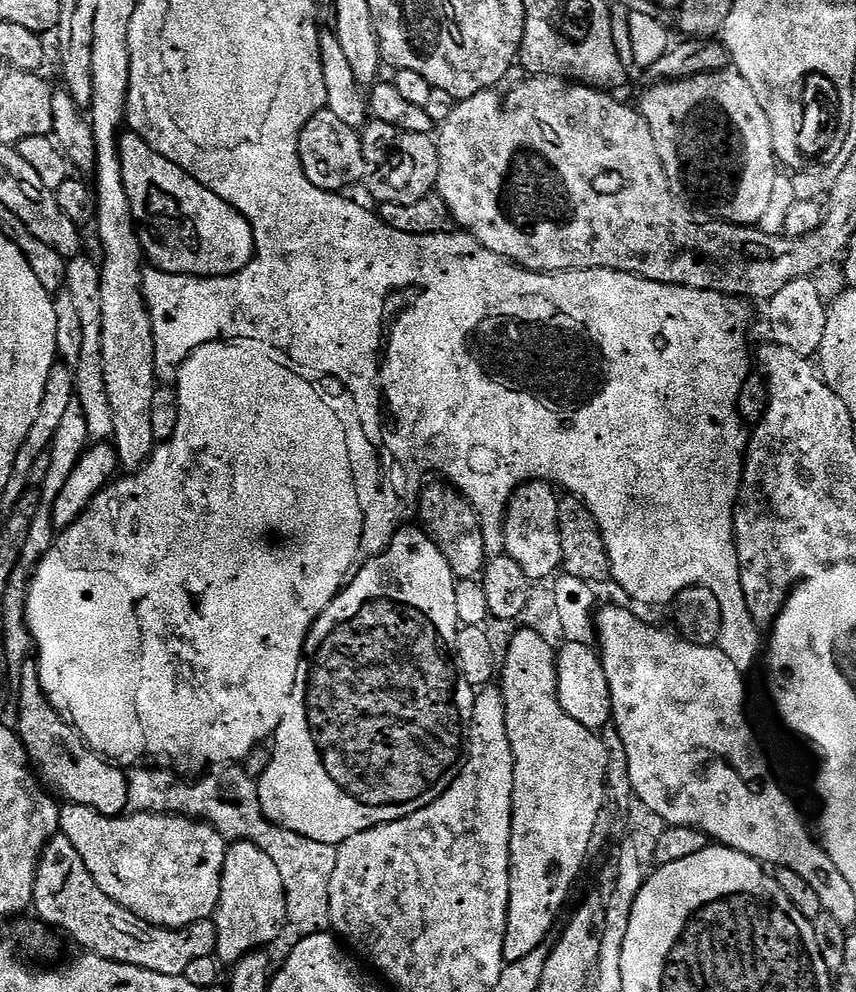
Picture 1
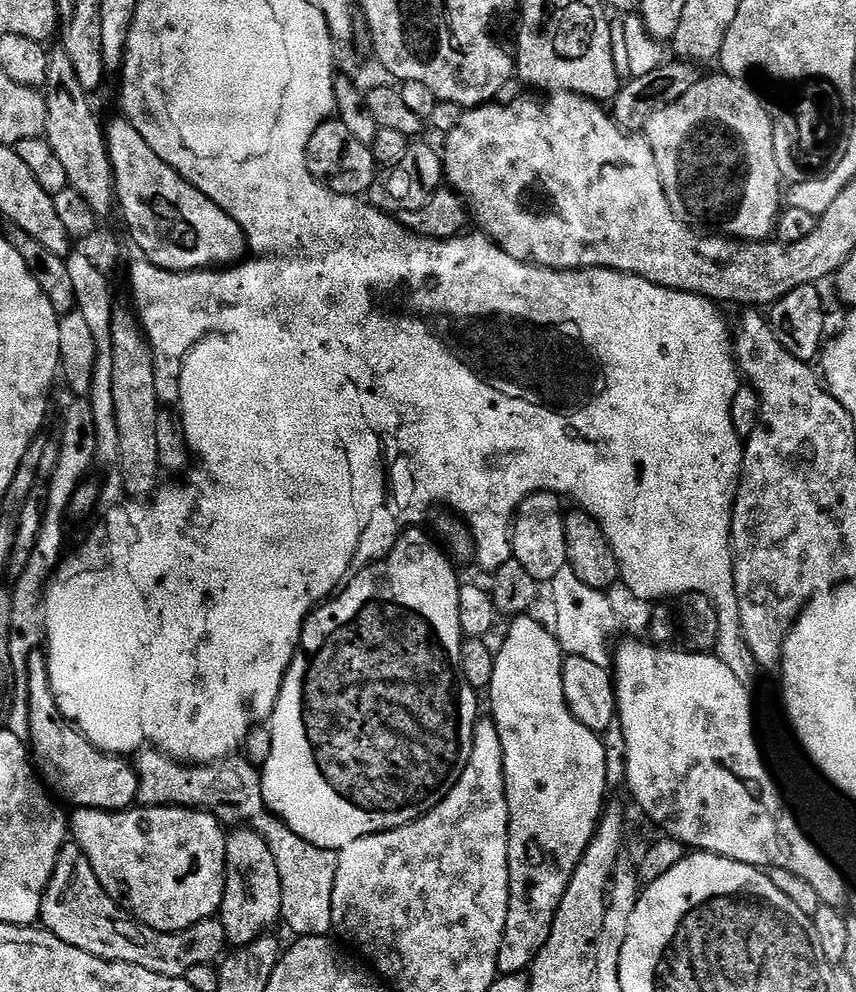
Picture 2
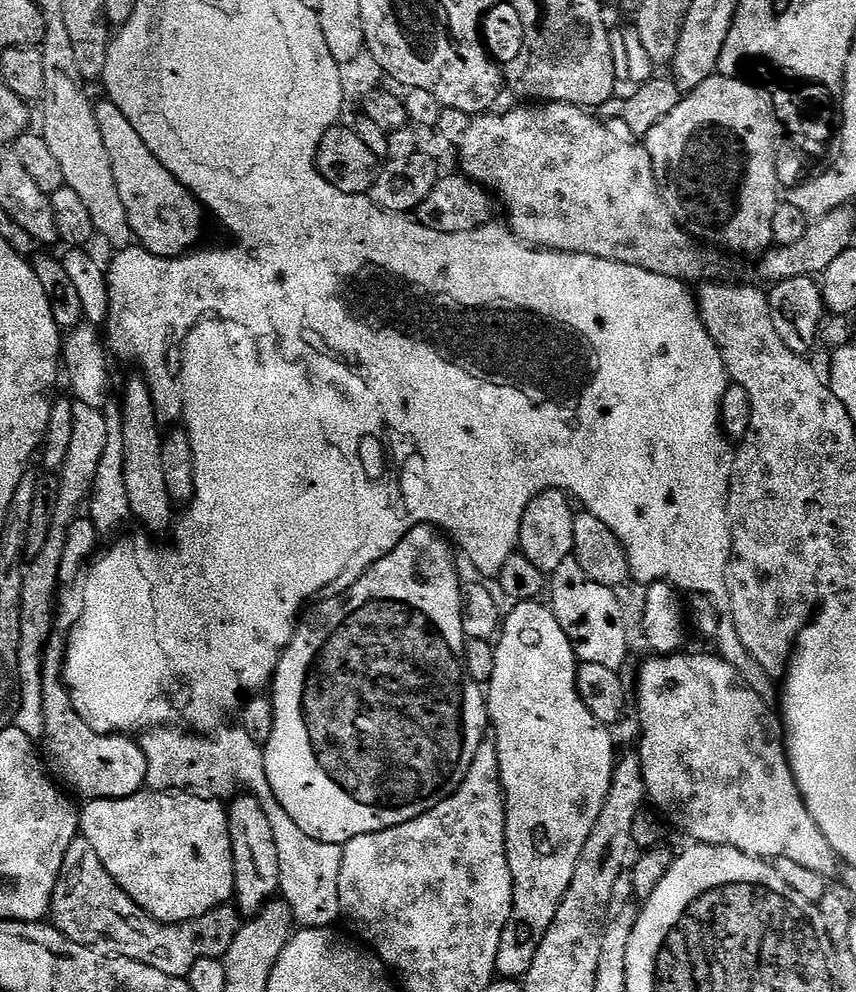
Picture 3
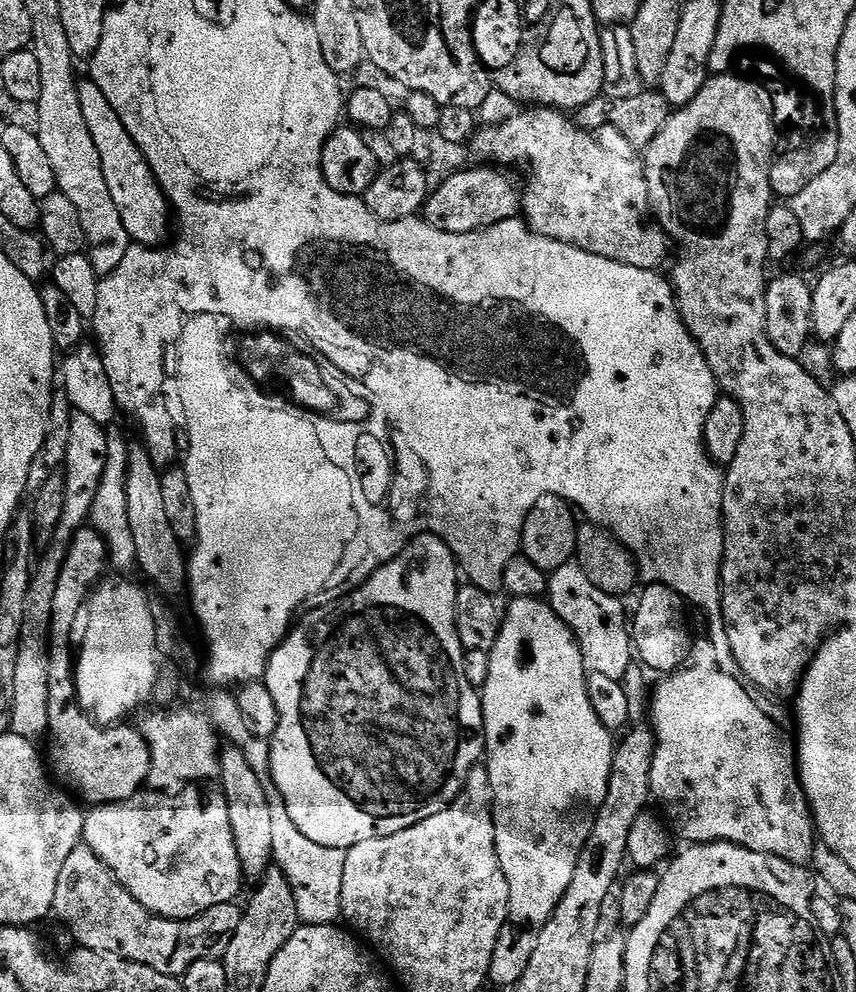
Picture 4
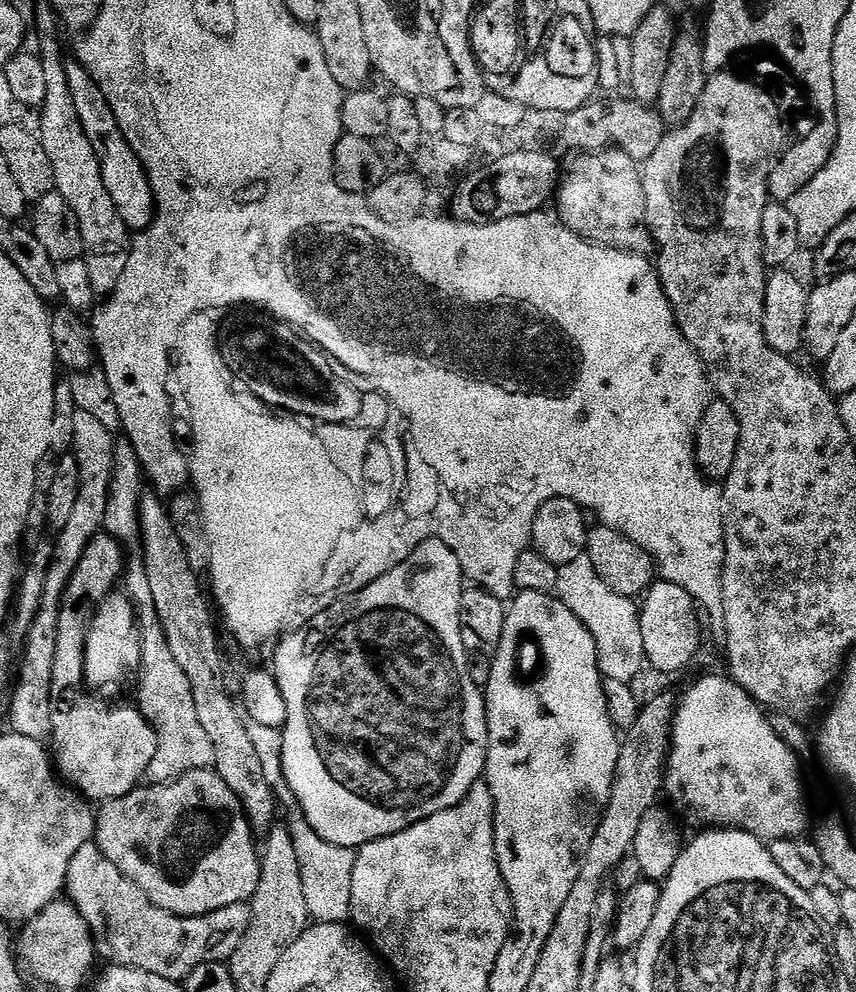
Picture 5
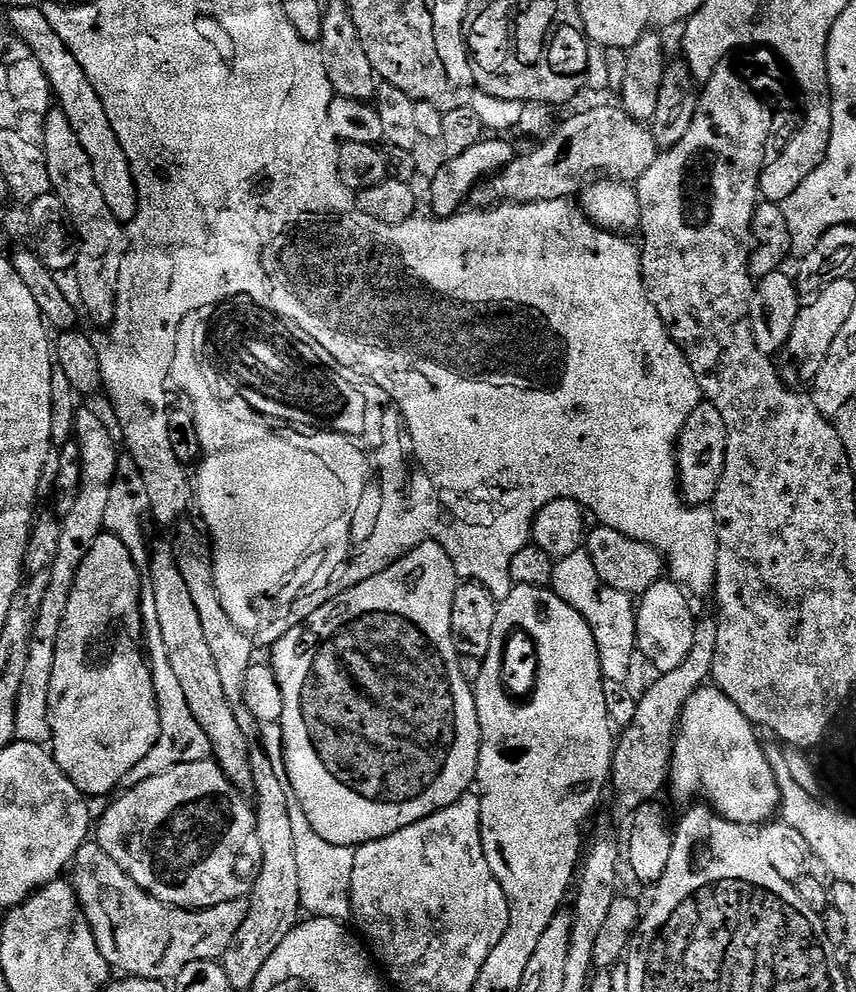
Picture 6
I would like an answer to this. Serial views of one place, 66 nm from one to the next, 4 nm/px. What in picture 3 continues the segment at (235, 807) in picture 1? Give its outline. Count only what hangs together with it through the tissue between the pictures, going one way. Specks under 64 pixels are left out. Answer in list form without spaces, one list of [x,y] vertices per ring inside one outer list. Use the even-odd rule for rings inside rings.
[[[156,726],[145,731],[144,737],[139,737],[138,743],[142,754],[146,754],[145,785],[153,792],[170,792],[187,790],[203,794],[208,798],[232,798],[238,790],[256,796],[260,800],[266,818],[270,818],[270,830],[274,830],[274,846],[278,846],[278,862],[280,863],[279,895],[287,902],[292,911],[293,921],[300,928],[332,928],[335,920],[341,919],[340,899],[338,898],[338,878],[342,874],[342,858],[344,849],[339,844],[324,844],[321,840],[310,838],[282,810],[270,782],[266,778],[266,762],[263,747],[250,738],[240,726],[234,726],[229,732],[217,731],[215,734],[193,734],[191,731],[179,732],[176,726]]]

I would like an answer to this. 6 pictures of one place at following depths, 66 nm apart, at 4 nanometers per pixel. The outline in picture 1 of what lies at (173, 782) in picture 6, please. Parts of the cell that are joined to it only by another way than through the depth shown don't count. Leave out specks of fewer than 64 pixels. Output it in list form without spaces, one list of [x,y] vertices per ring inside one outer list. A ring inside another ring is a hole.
[[[65,803],[60,809],[60,832],[66,838],[70,838],[70,842],[74,842],[74,848],[82,854],[82,860],[86,862],[86,870],[90,870],[94,882],[98,882],[102,894],[106,894],[114,902],[118,902],[118,906],[130,910],[137,918],[146,921],[147,924],[152,924],[155,928],[187,930],[193,924],[203,920],[212,920],[215,917],[216,908],[220,905],[226,841],[224,835],[211,824],[206,824],[203,820],[193,820],[190,816],[166,816],[163,812],[132,812],[123,816],[103,816],[98,814],[98,810],[90,810],[90,806]]]

